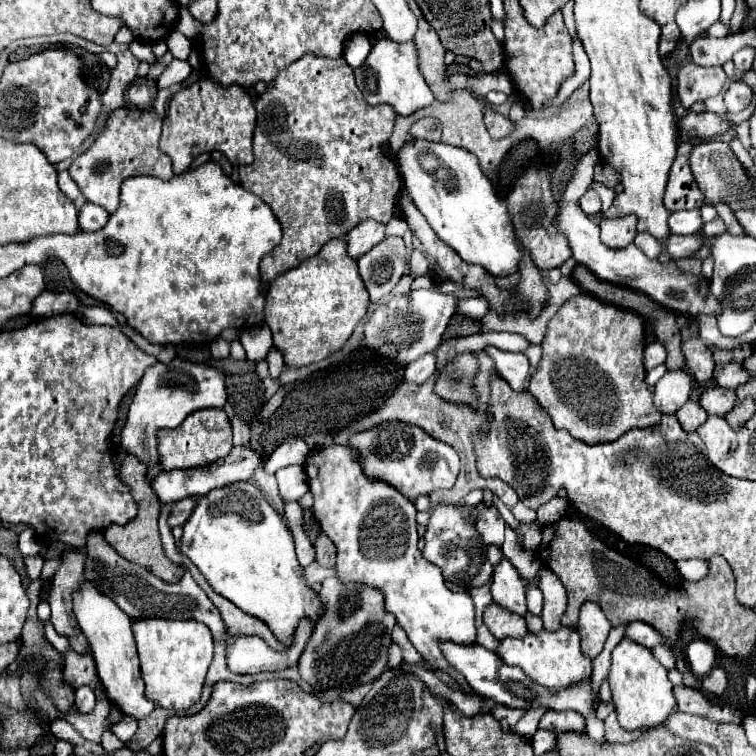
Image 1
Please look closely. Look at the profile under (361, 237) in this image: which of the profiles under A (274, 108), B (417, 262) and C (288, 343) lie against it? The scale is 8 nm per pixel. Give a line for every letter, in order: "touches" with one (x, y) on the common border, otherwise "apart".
A: touches (364, 220)
B: apart
C: touches (347, 251)

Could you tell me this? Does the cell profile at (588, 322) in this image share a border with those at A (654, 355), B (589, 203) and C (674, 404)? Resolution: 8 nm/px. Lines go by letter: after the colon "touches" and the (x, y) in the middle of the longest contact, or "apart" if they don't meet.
A: touches (642, 357)
B: apart
C: touches (654, 404)

